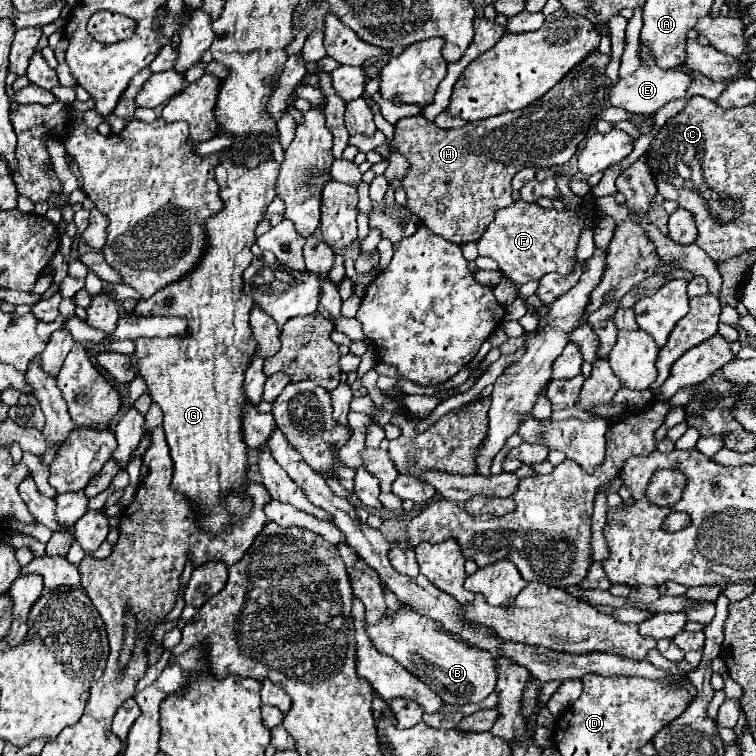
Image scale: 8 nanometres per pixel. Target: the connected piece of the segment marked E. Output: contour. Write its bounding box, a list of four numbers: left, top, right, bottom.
[608,62,692,114]

